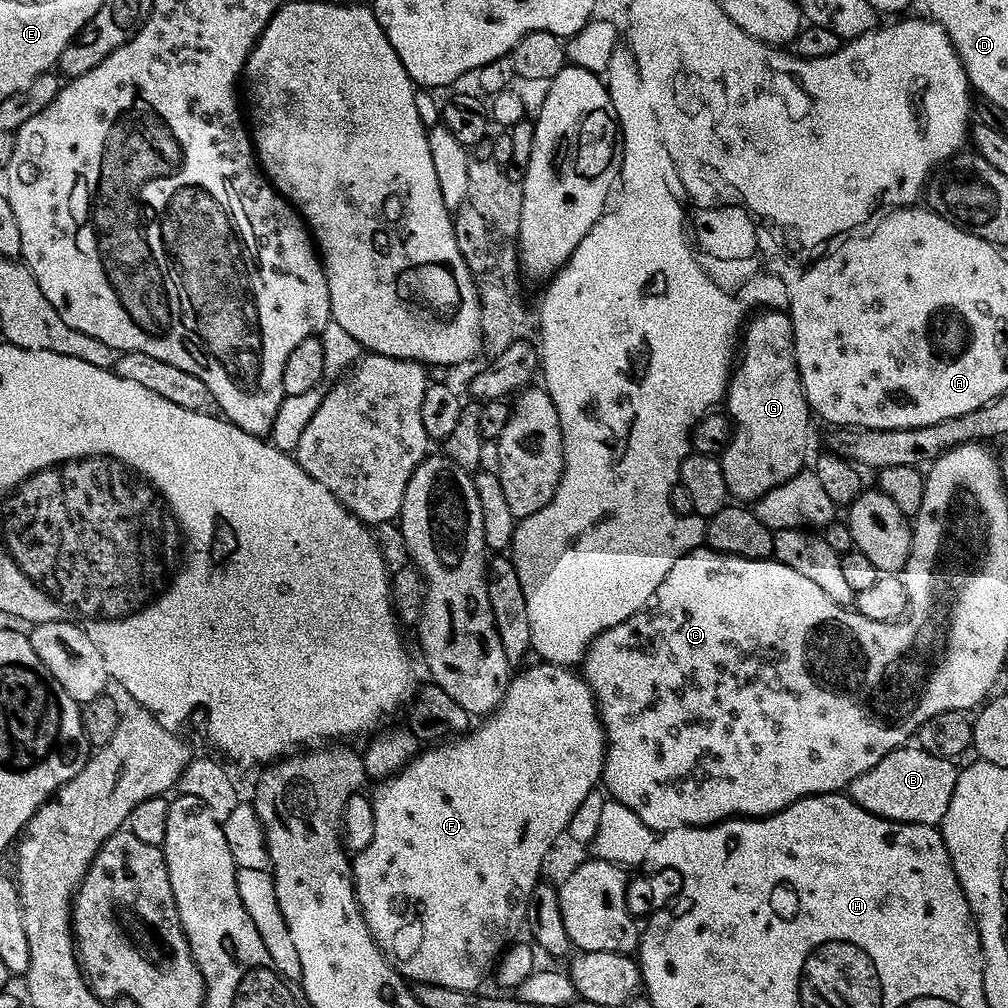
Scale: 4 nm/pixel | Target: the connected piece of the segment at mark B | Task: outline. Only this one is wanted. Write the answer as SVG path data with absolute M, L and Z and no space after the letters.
M901 746L887 752L870 770L858 774L848 783L847 795L875 816L883 820L897 820L899 824L939 825L946 814L946 806L954 794L958 768L949 757L935 756L919 746Z

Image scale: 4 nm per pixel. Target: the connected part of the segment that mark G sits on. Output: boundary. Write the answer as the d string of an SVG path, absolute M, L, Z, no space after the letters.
M760 310L743 325L738 359L728 377L726 404L727 400L726 415L730 421L730 435L718 456L722 477L725 479L727 495L733 501L755 502L774 490L774 486L780 486L806 468L804 451L808 448L810 409L804 401L796 357L792 355L792 320L787 311Z

